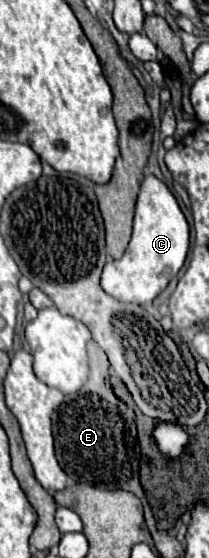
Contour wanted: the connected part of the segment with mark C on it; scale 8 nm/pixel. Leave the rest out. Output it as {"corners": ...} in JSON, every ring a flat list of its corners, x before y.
{"corners":[[153,174,145,176,137,198,131,242,119,260,109,260,101,274,101,288,119,302,147,304,155,300,181,270,189,250,189,224,169,188]]}

